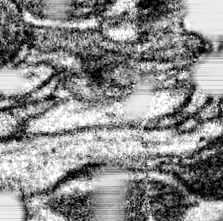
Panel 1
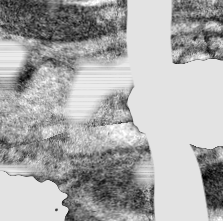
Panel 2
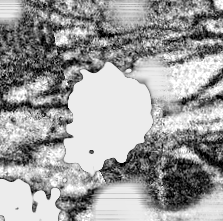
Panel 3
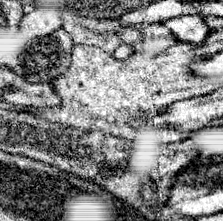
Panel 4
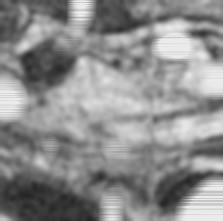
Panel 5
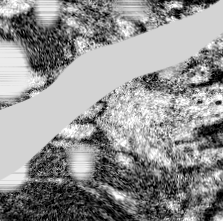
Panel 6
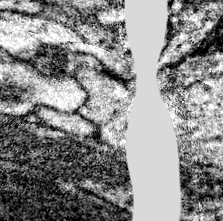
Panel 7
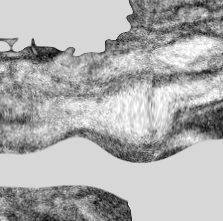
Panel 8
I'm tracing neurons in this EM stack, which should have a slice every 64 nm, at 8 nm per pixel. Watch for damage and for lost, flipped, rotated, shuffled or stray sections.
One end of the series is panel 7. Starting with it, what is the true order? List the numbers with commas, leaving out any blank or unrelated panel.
7, 6, 4, 5, 2, 8, 3, 1

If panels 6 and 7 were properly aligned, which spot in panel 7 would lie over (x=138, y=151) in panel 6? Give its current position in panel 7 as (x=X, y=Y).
(x=110, y=143)

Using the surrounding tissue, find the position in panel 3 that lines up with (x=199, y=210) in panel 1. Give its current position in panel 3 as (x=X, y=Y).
(x=211, y=188)

